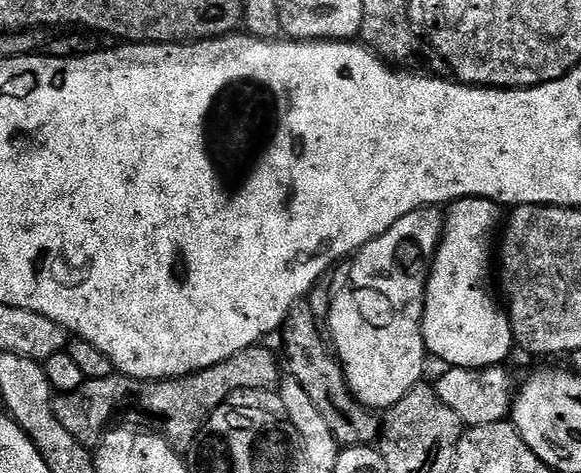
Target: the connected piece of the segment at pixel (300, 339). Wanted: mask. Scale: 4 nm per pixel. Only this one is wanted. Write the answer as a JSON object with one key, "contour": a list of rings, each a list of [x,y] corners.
{"contour":[[[300,300],[293,308],[289,308],[281,327],[282,357],[285,359],[286,369],[288,366],[291,369],[288,370],[290,377],[295,378],[301,388],[305,388],[309,400],[313,400],[317,412],[321,412],[325,419],[325,424],[329,424],[329,432],[333,432],[340,447],[370,446],[381,434],[380,415],[376,411],[368,410],[355,399],[353,392],[347,387],[347,377],[343,375],[338,357],[333,353],[324,331],[323,334],[319,331],[319,326],[320,319],[313,316],[306,301]]]}

